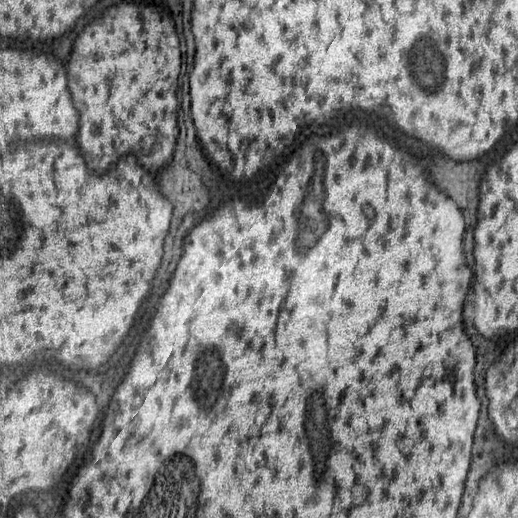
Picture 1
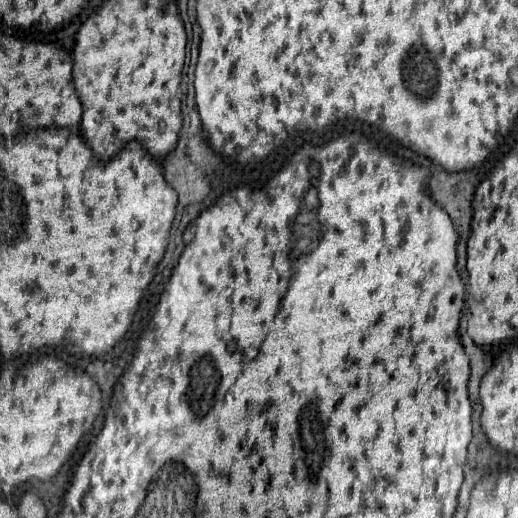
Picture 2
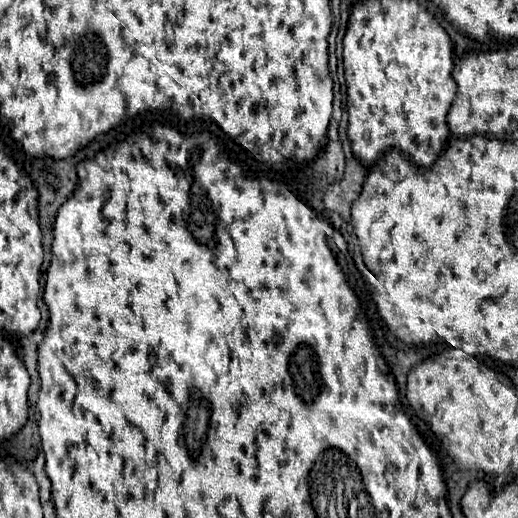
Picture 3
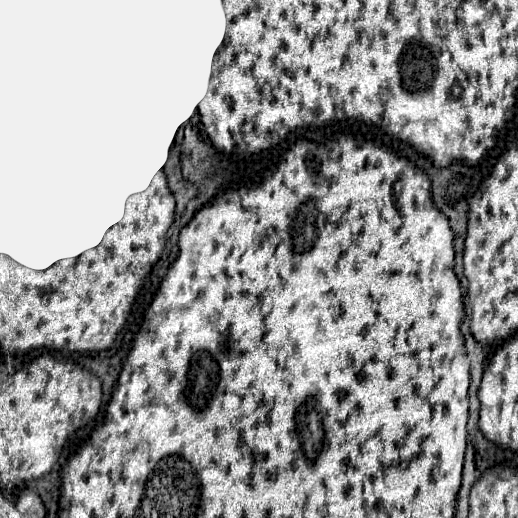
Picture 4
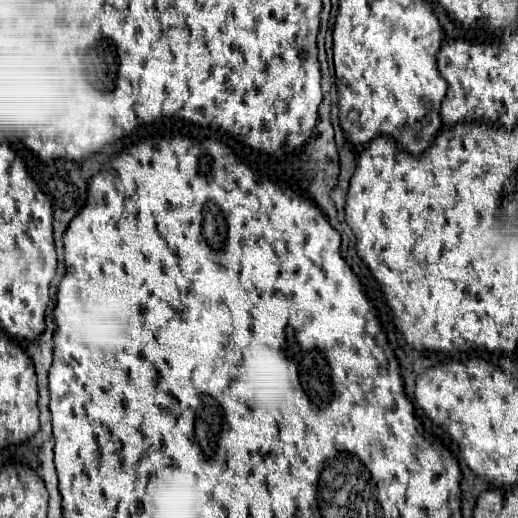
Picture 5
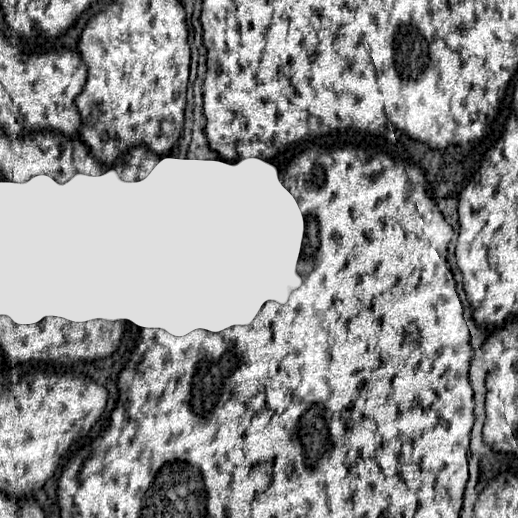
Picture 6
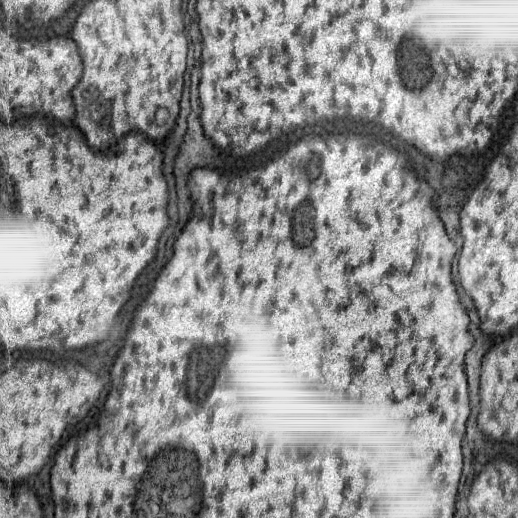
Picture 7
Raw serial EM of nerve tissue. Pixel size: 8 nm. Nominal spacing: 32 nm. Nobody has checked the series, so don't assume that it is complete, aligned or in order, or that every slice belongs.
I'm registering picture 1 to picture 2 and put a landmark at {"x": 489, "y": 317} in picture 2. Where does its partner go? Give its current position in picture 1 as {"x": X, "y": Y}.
{"x": 494, "y": 307}

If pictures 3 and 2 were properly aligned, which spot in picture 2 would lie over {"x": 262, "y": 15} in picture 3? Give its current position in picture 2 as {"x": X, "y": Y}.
{"x": 265, "y": 5}

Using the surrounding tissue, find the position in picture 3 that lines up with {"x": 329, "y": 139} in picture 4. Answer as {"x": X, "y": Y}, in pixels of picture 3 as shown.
{"x": 178, "y": 129}

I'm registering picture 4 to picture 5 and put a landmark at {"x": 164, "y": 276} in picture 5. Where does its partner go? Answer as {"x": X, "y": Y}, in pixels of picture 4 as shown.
{"x": 353, "y": 276}

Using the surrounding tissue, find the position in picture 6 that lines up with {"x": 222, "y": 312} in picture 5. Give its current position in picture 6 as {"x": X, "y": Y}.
{"x": 300, "y": 323}

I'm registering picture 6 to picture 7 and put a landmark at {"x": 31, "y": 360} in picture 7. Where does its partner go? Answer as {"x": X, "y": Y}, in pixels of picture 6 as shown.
{"x": 36, "y": 371}

